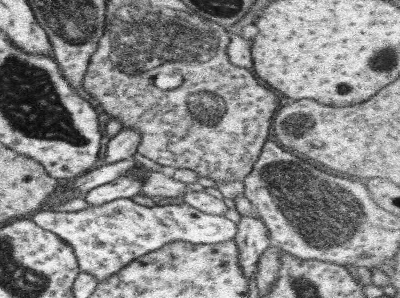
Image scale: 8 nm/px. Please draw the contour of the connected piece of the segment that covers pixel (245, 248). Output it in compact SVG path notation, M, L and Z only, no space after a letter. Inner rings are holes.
M240 216L232 239L237 246L238 266L246 279L254 277L261 253L272 244L263 222L256 216Z

